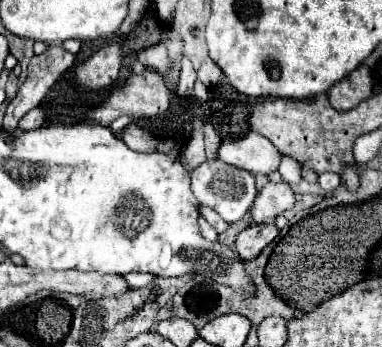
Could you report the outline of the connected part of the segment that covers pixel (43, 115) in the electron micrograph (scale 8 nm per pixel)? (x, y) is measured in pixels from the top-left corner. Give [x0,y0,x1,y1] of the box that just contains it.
[19,106,47,130]

